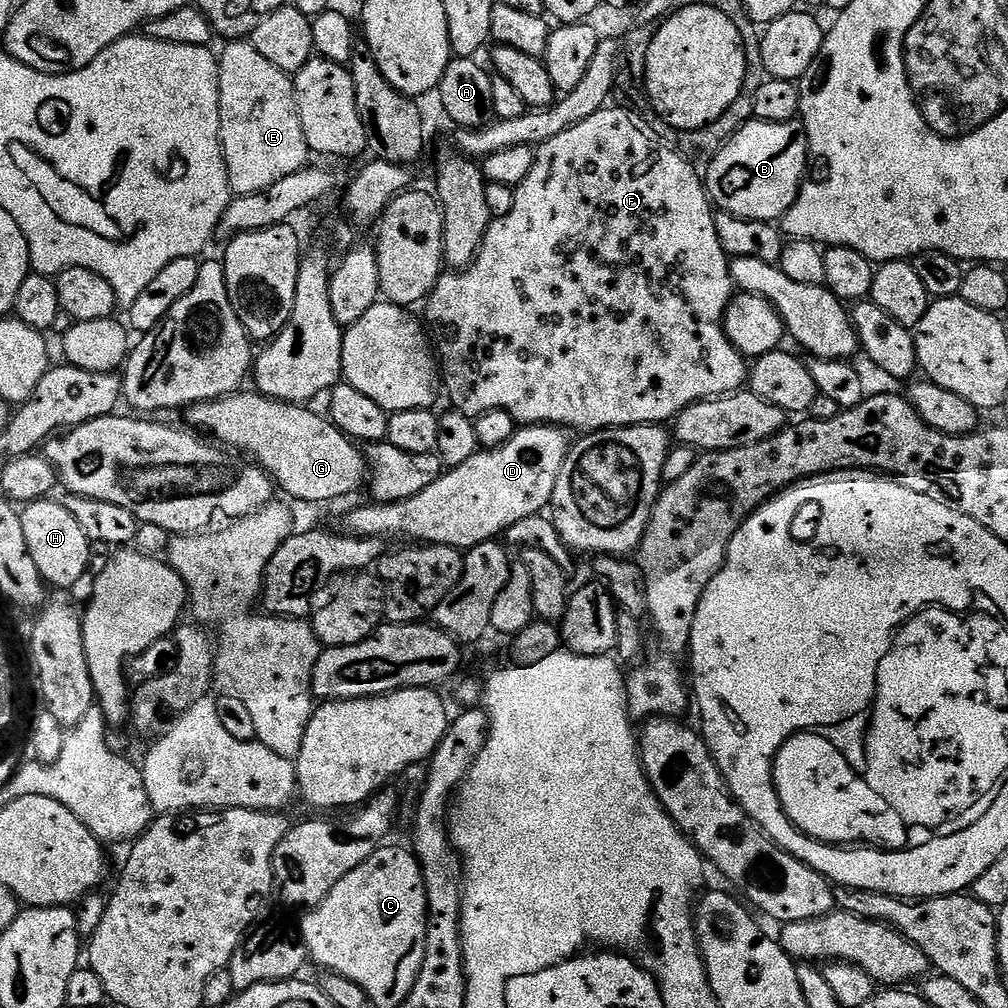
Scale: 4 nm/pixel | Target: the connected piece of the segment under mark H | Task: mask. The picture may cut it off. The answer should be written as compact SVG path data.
M53 498L31 500L20 508L22 530L26 534L26 546L30 546L30 558L34 558L34 566L49 584L57 584L57 589L68 590L84 576L88 568L88 535L78 526L78 518L69 510L67 503L60 504Z

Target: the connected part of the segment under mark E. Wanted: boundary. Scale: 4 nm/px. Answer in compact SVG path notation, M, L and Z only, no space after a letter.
M247 39L223 45L224 53L218 56L220 66L220 141L224 161L228 167L228 184L236 196L245 196L266 190L274 182L282 182L290 174L302 170L309 163L308 143L302 134L302 122L296 109L296 91L292 88L293 77L278 70L274 62L258 54Z

